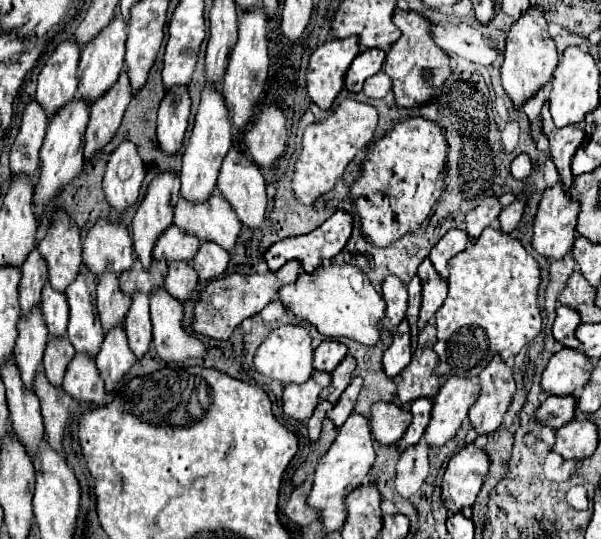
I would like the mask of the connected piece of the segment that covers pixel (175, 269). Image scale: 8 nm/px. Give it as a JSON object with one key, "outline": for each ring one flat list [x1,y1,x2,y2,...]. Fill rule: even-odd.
{"outline":[[171,261,165,277,165,289,173,293,173,297,177,297,179,301,185,301,197,289,197,273,191,263]]}

